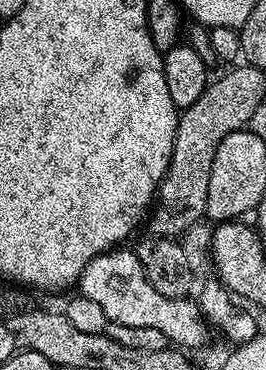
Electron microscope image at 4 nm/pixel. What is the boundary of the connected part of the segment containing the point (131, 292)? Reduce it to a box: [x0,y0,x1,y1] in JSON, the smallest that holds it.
[80,248,208,347]

